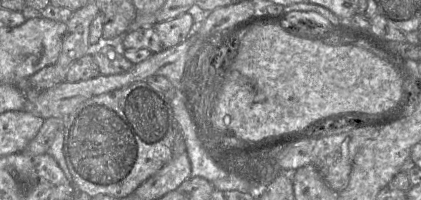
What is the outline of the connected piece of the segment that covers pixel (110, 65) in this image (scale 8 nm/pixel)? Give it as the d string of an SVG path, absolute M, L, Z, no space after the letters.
M122 37L113 38L108 40L102 40L102 43L97 47L91 49L91 52L87 54L92 54L98 67L101 75L115 75L127 72L132 68L133 63L127 60L123 53L125 49L122 47Z

